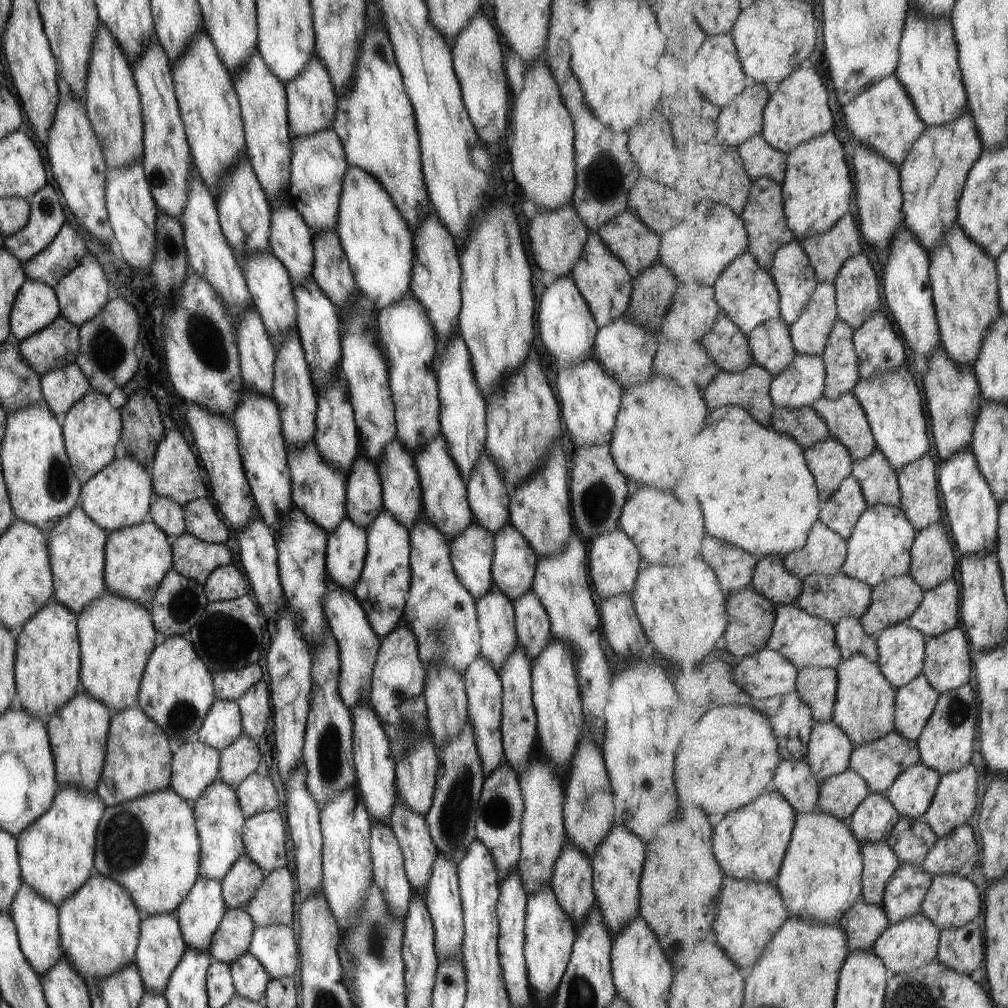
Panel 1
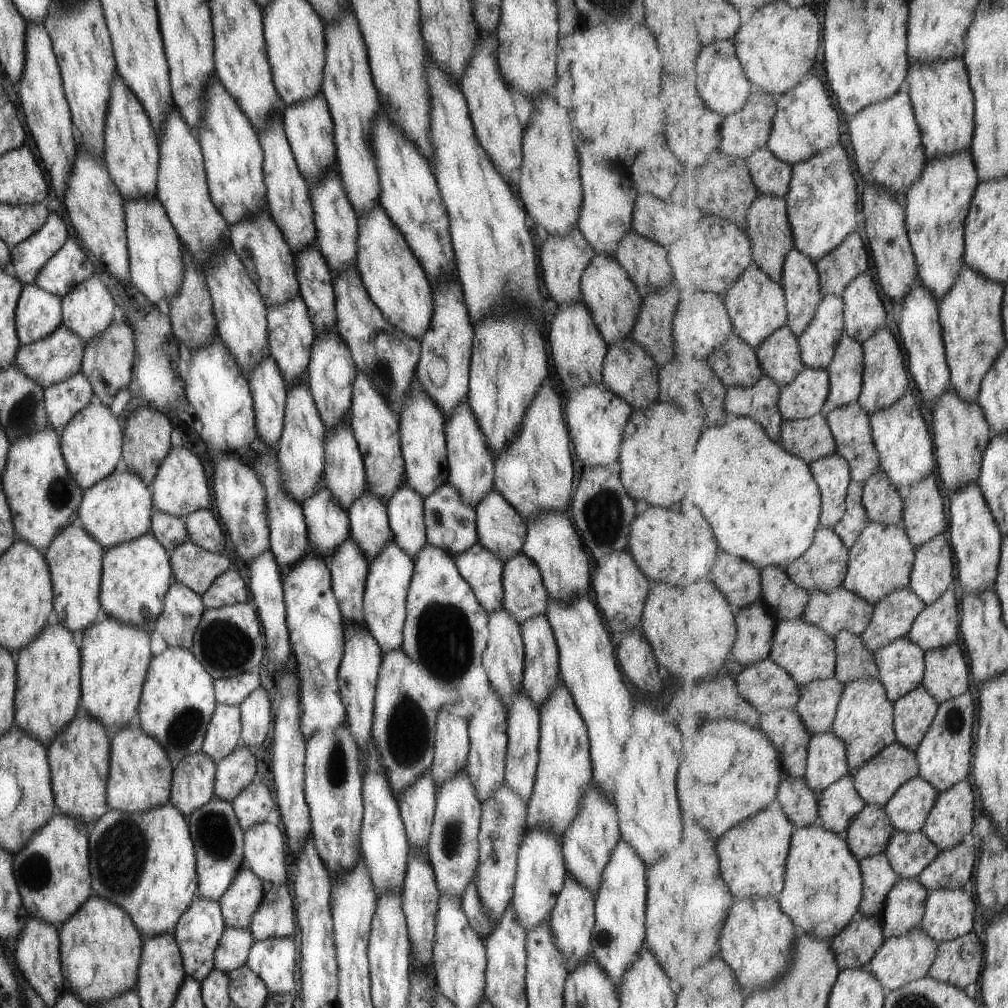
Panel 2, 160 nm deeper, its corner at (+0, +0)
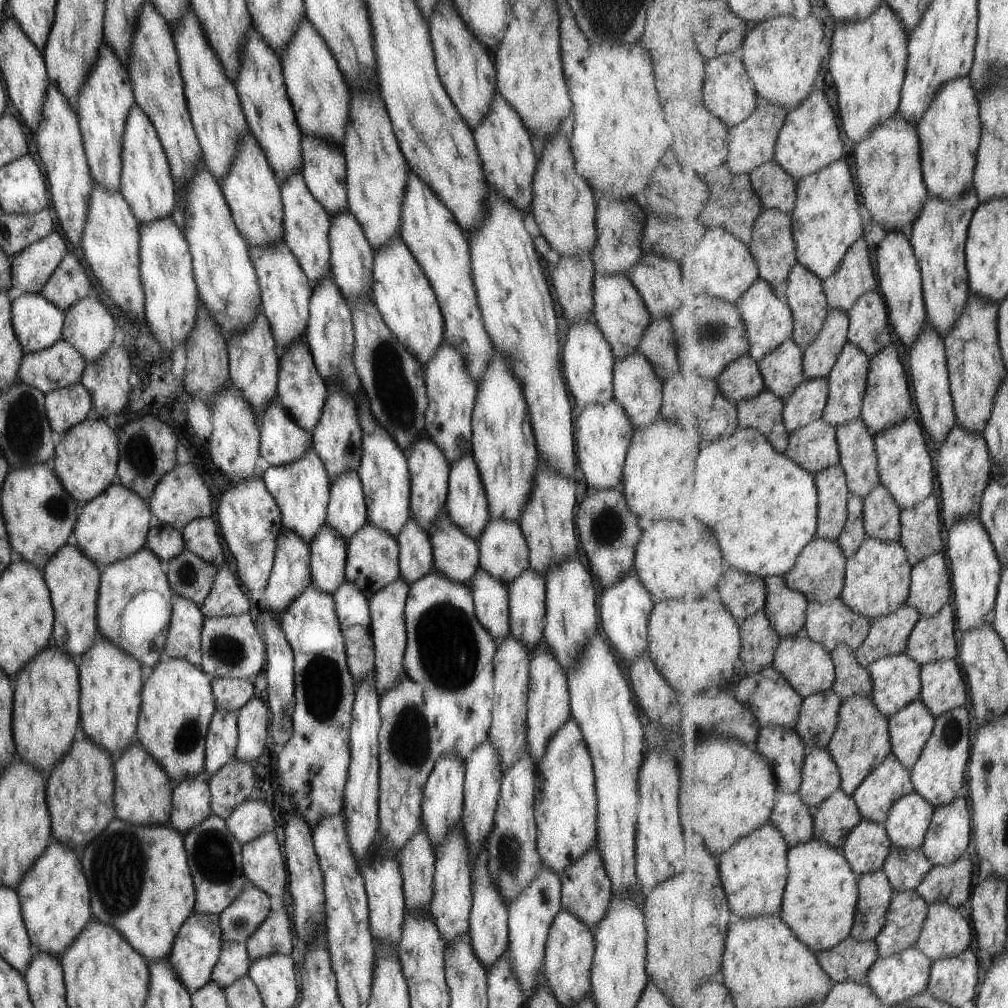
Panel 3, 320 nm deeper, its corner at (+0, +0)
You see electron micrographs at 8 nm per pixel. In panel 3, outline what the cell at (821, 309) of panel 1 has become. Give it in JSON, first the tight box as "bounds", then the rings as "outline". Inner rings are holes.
{"bounds":[804,309,850,379],"outline":[[[831,309],[818,339],[804,349],[804,375],[807,379],[827,379],[838,363],[848,341],[850,316],[845,310]]]}

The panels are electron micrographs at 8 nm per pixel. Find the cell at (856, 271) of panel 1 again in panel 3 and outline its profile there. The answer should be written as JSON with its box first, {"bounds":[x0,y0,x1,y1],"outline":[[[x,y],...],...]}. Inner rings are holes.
{"bounds":[848,294,893,356],"outline":[[[863,294],[854,308],[849,312],[850,331],[848,341],[875,356],[883,346],[893,342],[889,330],[889,312],[885,308],[885,300],[875,294]]]}

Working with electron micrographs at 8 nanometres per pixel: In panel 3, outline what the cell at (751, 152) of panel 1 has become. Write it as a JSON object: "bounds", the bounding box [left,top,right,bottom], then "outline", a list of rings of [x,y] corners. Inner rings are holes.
{"bounds":[750,159,797,214],"outline":[[[775,159],[761,164],[750,176],[766,210],[777,208],[792,214],[797,203],[797,180]]]}

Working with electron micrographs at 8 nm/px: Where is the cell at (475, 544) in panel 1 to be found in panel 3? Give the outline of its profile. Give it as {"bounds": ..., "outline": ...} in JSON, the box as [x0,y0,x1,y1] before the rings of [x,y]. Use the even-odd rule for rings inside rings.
{"bounds":[471,566,509,640],"outline":[[[475,566],[471,580],[475,617],[494,640],[509,634],[507,592],[501,580],[489,576],[481,566]]]}

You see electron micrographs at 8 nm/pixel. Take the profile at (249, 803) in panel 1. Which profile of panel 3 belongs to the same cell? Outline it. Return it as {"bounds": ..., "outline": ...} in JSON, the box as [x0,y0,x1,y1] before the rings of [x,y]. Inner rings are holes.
{"bounds":[225,798,273,845],"outline":[[[245,798],[225,820],[229,832],[243,845],[265,832],[273,831],[273,818],[263,800]]]}

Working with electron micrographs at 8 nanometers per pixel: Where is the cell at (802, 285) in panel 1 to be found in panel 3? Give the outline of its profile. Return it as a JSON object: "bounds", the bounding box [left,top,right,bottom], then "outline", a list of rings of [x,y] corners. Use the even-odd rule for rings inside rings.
{"bounds":[786,263,831,350],"outline":[[[797,263],[791,268],[786,293],[795,317],[793,340],[804,350],[818,339],[831,310],[823,281]]]}

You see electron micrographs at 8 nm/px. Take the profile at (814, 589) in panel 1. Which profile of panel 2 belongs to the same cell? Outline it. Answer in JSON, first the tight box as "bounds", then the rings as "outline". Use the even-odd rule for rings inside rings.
{"bounds":[803,586,874,639],"outline":[[[841,586],[830,595],[824,593],[821,589],[811,592],[810,604],[806,608],[806,614],[803,619],[809,624],[826,630],[827,634],[835,639],[843,631],[851,631],[856,635],[862,635],[870,627],[873,616],[874,604],[868,603],[860,596]]]}

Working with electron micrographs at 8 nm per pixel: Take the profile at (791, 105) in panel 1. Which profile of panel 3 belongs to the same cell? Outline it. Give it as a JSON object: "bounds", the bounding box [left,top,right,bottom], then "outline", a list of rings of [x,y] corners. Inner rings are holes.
{"bounds":[774,90,845,182],"outline":[[[813,90],[807,100],[788,111],[785,125],[782,132],[779,132],[774,158],[798,182],[827,168],[831,162],[841,160],[843,154],[845,150],[841,130],[837,126],[829,100],[822,91]]]}

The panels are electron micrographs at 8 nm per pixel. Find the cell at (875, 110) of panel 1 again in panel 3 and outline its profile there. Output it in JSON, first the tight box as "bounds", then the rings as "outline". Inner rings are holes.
{"bounds":[855,113,929,232],"outline":[[[898,113],[857,142],[855,157],[856,178],[863,192],[867,216],[889,232],[913,224],[923,212],[929,194],[923,172],[922,142],[916,125]]]}

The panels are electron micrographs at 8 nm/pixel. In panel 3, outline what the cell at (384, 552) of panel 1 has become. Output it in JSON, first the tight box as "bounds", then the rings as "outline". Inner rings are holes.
{"bounds":[368,574,409,695],"outline":[[[401,574],[387,586],[379,588],[377,592],[371,594],[371,600],[368,601],[369,610],[369,628],[371,630],[371,640],[373,644],[373,678],[375,678],[375,690],[377,695],[387,692],[391,684],[397,684],[399,678],[403,676],[403,650],[406,644],[406,627],[404,620],[404,606],[407,599],[409,585],[403,582]]]}

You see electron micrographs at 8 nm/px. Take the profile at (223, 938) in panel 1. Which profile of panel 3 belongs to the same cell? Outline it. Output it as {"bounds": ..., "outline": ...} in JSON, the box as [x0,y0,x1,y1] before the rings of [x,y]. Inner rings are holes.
{"bounds":[210,940,250,988],"outline":[[[225,940],[221,944],[220,952],[213,966],[210,980],[219,984],[221,988],[226,988],[233,980],[247,974],[250,961],[247,956],[247,948],[241,942]]]}

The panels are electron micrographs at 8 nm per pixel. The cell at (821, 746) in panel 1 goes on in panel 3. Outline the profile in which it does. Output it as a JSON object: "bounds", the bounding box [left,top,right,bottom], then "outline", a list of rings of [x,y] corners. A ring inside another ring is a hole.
{"bounds":[799,747,842,810],"outline":[[[827,747],[808,751],[803,768],[803,782],[799,795],[814,810],[841,787],[842,777],[833,754]]]}

